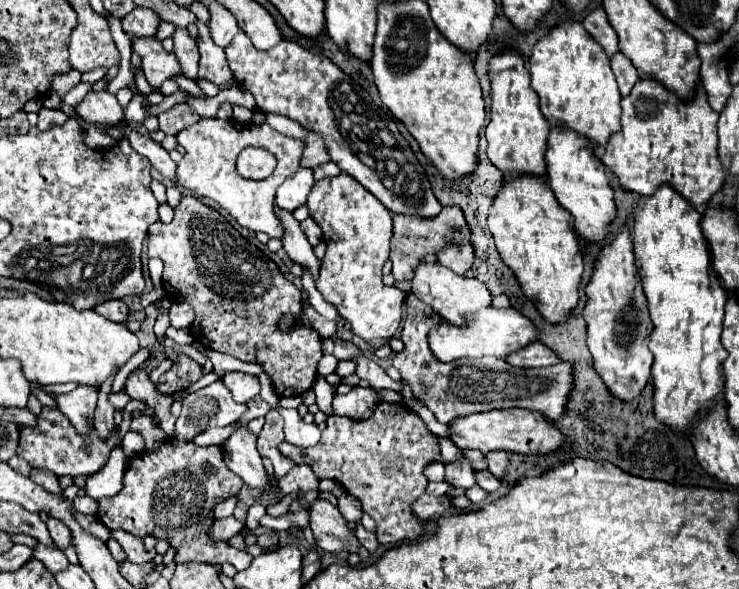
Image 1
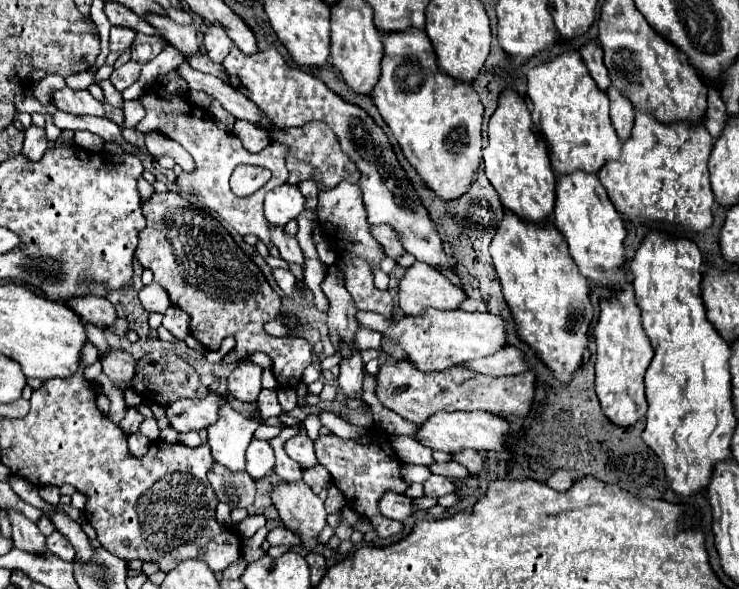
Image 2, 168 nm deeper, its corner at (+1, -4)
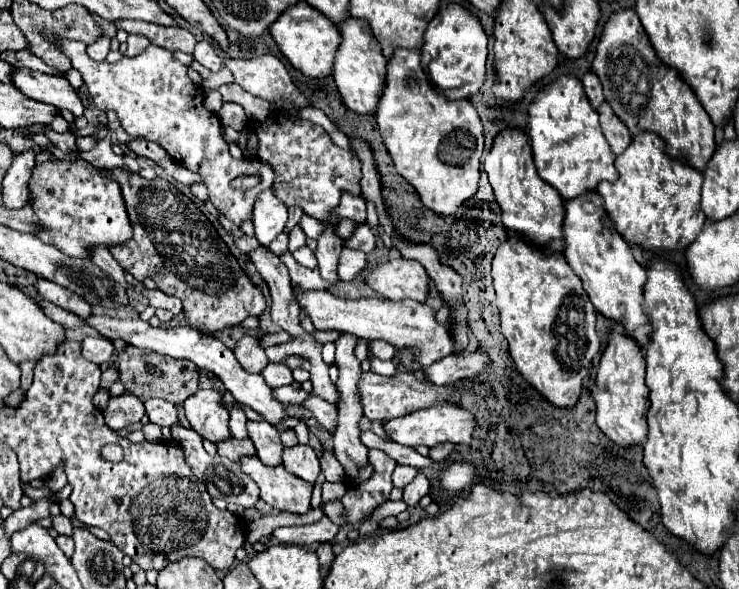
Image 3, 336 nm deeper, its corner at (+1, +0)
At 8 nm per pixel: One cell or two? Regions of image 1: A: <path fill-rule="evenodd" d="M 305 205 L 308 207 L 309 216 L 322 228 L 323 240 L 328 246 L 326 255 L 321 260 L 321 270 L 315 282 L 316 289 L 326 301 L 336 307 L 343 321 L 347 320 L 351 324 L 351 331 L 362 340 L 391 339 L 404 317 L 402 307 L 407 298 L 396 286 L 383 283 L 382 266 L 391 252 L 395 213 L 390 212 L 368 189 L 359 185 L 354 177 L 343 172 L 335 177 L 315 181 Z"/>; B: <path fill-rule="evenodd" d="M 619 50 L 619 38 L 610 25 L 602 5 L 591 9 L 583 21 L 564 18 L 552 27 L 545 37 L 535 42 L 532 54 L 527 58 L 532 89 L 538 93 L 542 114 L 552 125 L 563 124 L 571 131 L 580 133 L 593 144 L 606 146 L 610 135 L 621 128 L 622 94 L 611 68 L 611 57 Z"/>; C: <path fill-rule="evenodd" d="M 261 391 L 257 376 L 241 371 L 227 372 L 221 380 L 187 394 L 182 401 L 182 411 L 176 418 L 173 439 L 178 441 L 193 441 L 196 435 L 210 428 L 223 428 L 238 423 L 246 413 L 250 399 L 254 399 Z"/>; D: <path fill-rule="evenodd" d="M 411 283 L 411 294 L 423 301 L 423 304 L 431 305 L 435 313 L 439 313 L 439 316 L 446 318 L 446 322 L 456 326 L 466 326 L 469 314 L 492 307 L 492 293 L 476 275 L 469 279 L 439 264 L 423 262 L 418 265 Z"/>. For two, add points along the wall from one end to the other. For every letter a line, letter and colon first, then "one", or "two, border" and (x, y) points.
A: one
B: two, border (583, 21), (582, 24), (585, 30), (610, 58)
C: two, border (221, 379), (232, 397), (236, 401), (245, 404)
D: one

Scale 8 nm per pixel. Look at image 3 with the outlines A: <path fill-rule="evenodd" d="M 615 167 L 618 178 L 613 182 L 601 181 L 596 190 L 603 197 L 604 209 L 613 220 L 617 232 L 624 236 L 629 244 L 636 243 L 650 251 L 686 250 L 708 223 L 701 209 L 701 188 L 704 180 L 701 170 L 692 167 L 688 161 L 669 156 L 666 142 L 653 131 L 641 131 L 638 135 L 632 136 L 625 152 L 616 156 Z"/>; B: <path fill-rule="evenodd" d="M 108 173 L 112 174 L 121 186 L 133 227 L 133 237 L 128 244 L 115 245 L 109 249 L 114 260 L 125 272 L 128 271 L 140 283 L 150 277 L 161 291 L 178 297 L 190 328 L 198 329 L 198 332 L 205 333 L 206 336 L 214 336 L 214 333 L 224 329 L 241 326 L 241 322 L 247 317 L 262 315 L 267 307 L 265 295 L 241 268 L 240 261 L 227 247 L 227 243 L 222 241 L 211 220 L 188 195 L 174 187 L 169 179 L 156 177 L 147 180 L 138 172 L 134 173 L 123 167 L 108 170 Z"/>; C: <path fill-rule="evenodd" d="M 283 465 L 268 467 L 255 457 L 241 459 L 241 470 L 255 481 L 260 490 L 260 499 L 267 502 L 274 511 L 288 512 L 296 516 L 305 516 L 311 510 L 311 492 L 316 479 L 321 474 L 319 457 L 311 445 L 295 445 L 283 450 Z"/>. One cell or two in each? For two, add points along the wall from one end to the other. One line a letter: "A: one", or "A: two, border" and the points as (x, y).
A: one
B: one
C: two, border (281, 466), (297, 475), (313, 484)

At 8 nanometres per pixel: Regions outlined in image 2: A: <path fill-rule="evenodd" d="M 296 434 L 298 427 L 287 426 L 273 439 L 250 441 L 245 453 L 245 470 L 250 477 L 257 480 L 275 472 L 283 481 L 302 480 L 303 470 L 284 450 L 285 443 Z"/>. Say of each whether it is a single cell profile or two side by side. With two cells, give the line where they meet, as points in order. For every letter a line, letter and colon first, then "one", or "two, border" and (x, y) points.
A: two, border (268, 440), (274, 455), (273, 472)

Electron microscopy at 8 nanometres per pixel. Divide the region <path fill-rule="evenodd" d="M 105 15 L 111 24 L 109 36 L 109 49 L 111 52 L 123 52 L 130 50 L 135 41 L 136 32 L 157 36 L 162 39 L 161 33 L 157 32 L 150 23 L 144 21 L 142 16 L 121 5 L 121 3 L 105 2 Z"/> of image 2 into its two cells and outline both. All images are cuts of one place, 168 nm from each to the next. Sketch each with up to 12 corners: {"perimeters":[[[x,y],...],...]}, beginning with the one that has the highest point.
{"perimeters":[[[105,2],[105,15],[111,26],[157,36],[142,16],[121,5]],[[111,27],[111,52],[130,50],[136,31],[128,27]]]}

